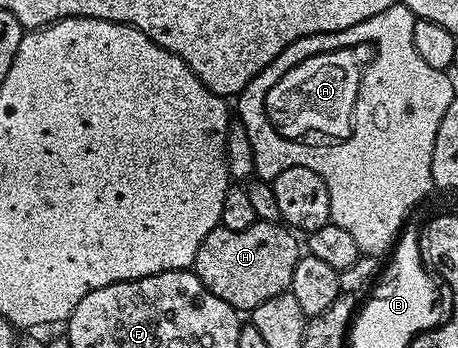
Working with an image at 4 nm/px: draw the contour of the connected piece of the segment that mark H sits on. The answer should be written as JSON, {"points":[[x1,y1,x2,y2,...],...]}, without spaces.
{"points":[[259,221,239,231,219,225,204,237,204,245,200,245,196,253,192,270,207,289,220,297,220,301,239,312,249,313,256,305,264,305,268,297,289,291,299,258,299,236,281,222]]}

